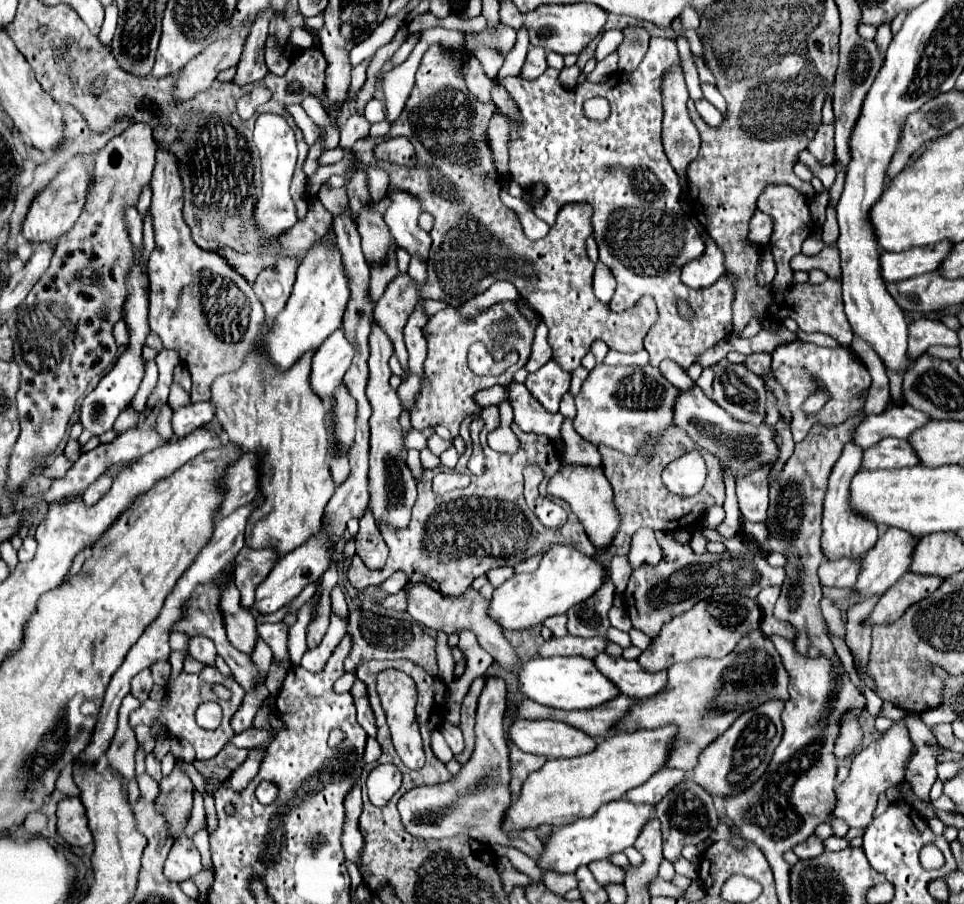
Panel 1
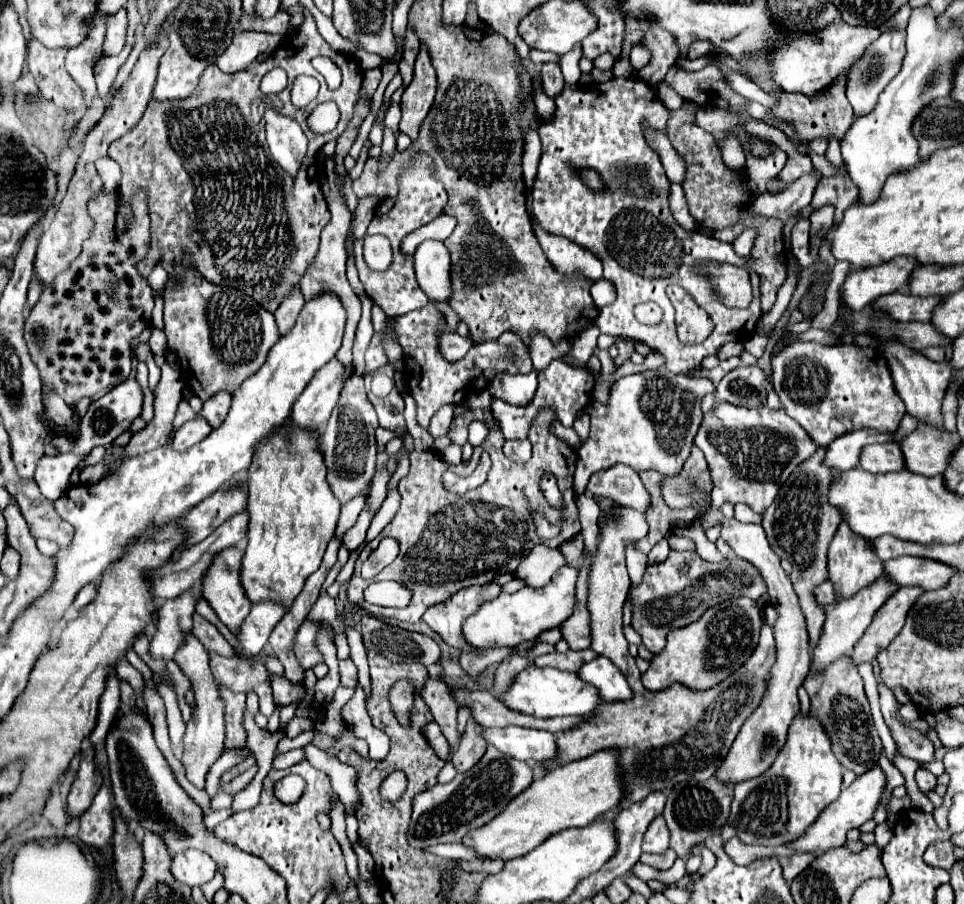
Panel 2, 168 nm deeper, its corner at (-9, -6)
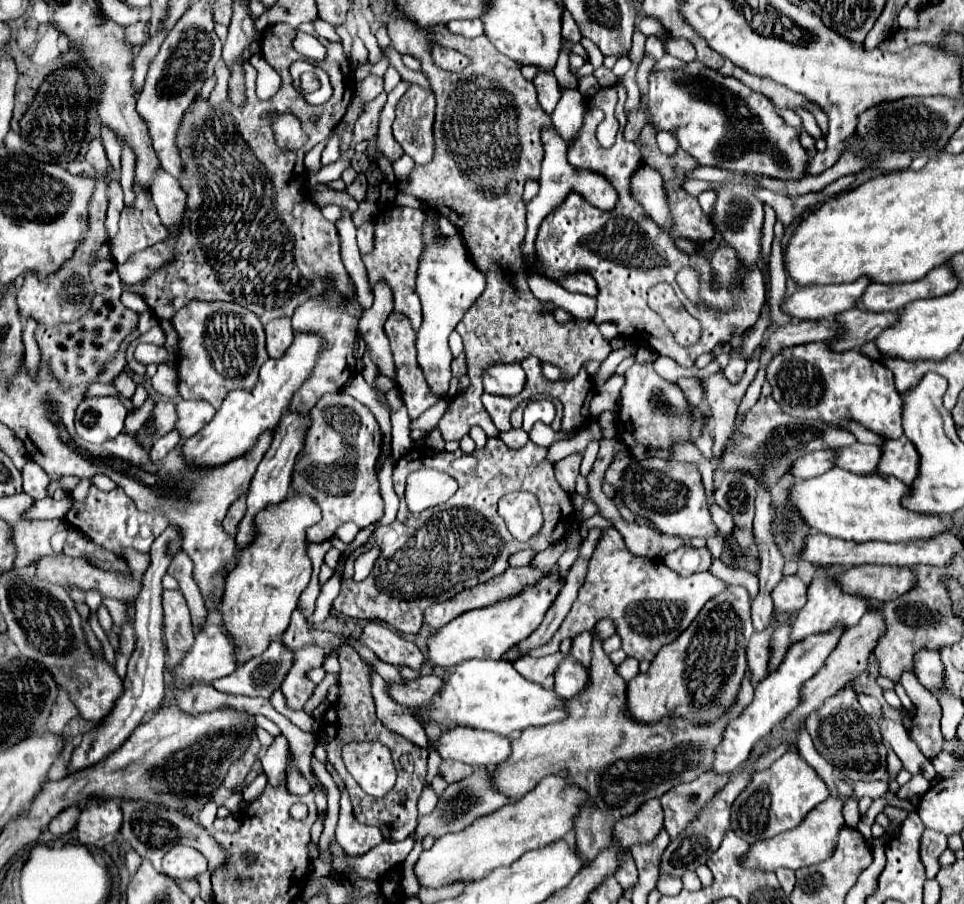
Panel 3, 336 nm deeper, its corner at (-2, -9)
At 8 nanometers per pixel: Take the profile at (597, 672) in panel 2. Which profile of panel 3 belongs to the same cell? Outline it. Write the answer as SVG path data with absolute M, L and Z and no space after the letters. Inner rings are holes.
M571 654L565 656L565 662L561 662L561 666L557 666L555 670L555 694L565 700L577 696L579 690L587 686L587 674L589 670L583 668Z

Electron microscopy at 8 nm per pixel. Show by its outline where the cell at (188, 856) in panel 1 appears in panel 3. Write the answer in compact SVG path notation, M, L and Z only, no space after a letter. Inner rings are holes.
M173 846L163 858L163 870L175 880L193 880L207 870L207 858L189 846Z

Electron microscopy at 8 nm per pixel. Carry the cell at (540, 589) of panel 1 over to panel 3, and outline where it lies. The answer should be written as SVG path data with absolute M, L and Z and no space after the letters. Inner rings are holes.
M547 574L539 584L525 588L521 594L497 602L487 608L479 608L473 612L465 612L457 616L453 622L445 624L441 630L431 634L427 638L427 654L429 654L429 666L457 666L463 660L471 658L489 658L489 660L499 660L509 648L531 636L533 630L543 622L543 616L547 608L553 604L561 590L561 578L557 574Z

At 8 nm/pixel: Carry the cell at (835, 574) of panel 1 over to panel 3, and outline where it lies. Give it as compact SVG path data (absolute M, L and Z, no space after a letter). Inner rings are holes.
M783 576L771 592L773 608L779 612L799 612L807 602L807 584L799 576Z

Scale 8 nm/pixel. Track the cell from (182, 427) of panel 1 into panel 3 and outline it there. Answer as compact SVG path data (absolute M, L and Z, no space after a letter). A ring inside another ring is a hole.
M173 430L173 432L169 432L169 434L165 434L165 436L161 436L159 440L153 442L153 448L151 448L149 456L151 456L153 460L161 460L161 458L165 458L179 442L181 442L181 438L179 438L179 434Z

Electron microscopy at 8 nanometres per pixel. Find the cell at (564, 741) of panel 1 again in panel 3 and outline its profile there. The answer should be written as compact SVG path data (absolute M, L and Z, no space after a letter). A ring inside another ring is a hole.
M453 728L429 742L443 760L459 760L473 768L489 768L503 762L511 752L511 738L473 728Z

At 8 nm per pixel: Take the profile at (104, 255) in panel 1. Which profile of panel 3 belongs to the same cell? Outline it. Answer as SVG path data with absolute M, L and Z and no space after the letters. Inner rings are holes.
M95 260L91 266L91 280L97 288L97 298L93 300L93 306L85 318L81 318L75 324L63 324L55 328L37 326L35 340L41 350L41 358L51 364L53 374L61 382L61 386L73 386L73 384L85 384L93 382L97 374L101 372L103 360L109 360L113 352L119 350L121 342L129 336L129 332L137 326L139 314L125 308L119 300L123 288L119 274L115 270L115 264L107 260Z

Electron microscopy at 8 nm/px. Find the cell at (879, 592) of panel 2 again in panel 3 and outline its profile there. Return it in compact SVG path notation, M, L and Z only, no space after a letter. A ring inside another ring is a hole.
M835 628L829 634L823 636L809 636L799 644L793 644L789 648L789 652L785 654L783 662L779 664L779 668L775 672L769 674L769 678L765 682L761 682L759 686L755 686L755 694L753 700L749 702L749 706L745 706L743 714L739 714L737 718L733 718L729 722L729 726L725 726L723 732L723 740L721 744L715 748L715 762L711 766L711 770L715 774L729 774L733 772L739 764L743 764L749 756L749 752L753 750L753 746L765 738L773 726L777 726L791 710L795 710L801 702L801 686L803 682L807 682L809 678L813 678L813 674L817 674L817 670L823 666L825 658L831 654L831 650L837 646L839 636L843 634L843 630Z

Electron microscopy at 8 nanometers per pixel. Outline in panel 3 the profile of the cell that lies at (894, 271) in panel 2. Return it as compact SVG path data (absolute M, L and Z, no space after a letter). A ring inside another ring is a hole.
M867 278L841 286L805 286L791 296L785 296L781 310L793 320L823 320L857 306L863 290L869 286Z

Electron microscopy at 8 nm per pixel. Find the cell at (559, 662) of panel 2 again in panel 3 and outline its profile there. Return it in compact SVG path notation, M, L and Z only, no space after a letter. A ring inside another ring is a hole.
M557 652L553 656L543 656L543 658L521 656L519 660L513 662L513 666L523 678L529 678L531 682L537 682L545 688L553 688L553 672L563 658L565 658L565 654L561 654L561 652Z

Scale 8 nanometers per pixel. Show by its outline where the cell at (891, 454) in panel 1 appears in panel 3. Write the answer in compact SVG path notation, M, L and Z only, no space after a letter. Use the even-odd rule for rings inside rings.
M859 444L837 450L837 466L853 474L873 474L877 472L877 462L881 458L879 446Z

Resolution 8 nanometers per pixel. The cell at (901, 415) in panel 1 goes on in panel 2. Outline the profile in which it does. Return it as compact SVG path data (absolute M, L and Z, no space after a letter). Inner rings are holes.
M848 431L840 439L834 439L828 445L824 463L832 469L836 467L836 471L854 469L854 467L858 467L860 451L866 445L894 441L894 435L896 433L890 433L890 431L884 431L884 433L878 433L878 431Z

